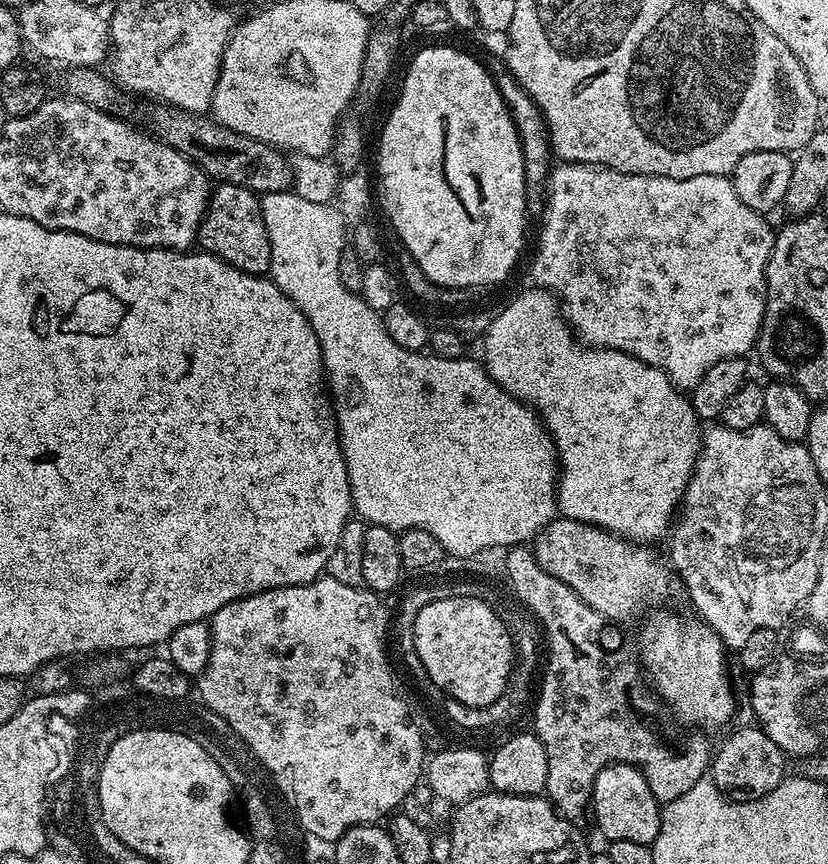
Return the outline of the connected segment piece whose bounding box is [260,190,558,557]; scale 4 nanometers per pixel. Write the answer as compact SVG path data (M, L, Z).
M289 190L287 192L263 193L263 195L260 196L260 205L262 206L262 218L266 222L266 230L268 231L268 237L270 238L270 258L272 259L270 278L288 297L290 297L294 302L294 306L298 306L298 310L302 310L302 314L306 314L310 326L316 332L318 346L322 350L324 375L326 377L328 391L331 393L332 407L336 410L336 424L340 428L340 445L342 446L342 454L344 455L344 461L346 462L346 474L348 475L348 481L350 482L350 494L352 495L352 506L355 515L368 524L377 524L378 526L388 528L397 534L410 530L411 528L427 530L430 534L434 534L434 538L438 538L438 542L442 542L444 551L449 557L479 557L486 548L490 546L499 546L499 544L504 545L506 549L527 545L529 541L535 538L535 536L548 525L548 521L557 519L558 516L558 509L556 507L556 482L558 479L558 457L556 455L556 446L552 442L552 435L548 433L548 429L544 427L540 417L536 415L536 409L529 408L527 404L524 404L518 398L514 398L505 388L500 388L498 382L494 382L494 378L489 374L483 363L476 362L476 365L472 368L472 364L468 361L469 357L467 355L462 355L458 358L442 358L441 356L434 356L431 354L425 355L423 351L415 352L414 350L406 350L406 346L398 346L398 342L394 342L394 338L390 338L390 334L386 330L381 313L378 313L370 306L363 304L360 293L346 290L346 286L342 286L342 278L338 278L338 262L342 258L342 254L346 247L346 230L344 234L346 223L342 214L340 214L338 209L331 203L315 204L314 202L308 202L305 198L296 196L294 191Z

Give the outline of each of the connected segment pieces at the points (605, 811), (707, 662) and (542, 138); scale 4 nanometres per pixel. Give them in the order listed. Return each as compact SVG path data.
M608 764L598 774L598 778L594 778L590 816L596 819L596 828L605 836L605 841L642 842L652 845L658 838L661 807L646 778L633 764Z
M668 612L658 613L652 624L646 625L640 632L638 659L643 671L650 677L650 684L656 695L670 706L675 719L681 725L692 724L688 726L695 726L700 730L720 728L731 718L732 711L736 708L736 700L732 697L732 684L724 673L726 649L713 628L703 622L695 623L683 624L678 617L671 616Z
M496 56L483 61L484 69L492 75L492 80L498 86L498 94L506 102L506 106L512 115L514 126L518 130L518 138L522 146L522 162L524 163L524 207L529 217L543 217L546 207L546 193L548 191L548 175L554 167L554 153L552 140L548 137L548 124L540 113L540 107L534 102L534 98L514 78L514 74L508 69L507 63Z

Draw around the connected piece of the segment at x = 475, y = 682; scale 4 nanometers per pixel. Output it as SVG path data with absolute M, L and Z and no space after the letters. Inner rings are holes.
M442 598L440 601L430 602L418 614L417 621L413 623L413 642L426 674L440 692L445 692L445 697L457 699L466 706L490 706L503 694L513 666L514 636L510 630L508 633L507 626L509 627L502 616L486 601L477 603L472 599Z

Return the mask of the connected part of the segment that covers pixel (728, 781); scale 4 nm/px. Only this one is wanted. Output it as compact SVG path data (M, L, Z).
M740 728L732 732L724 740L720 749L715 749L710 760L710 775L712 781L718 786L722 794L726 794L731 800L757 800L774 786L778 786L784 780L786 769L786 757L783 750L765 734L763 728Z

